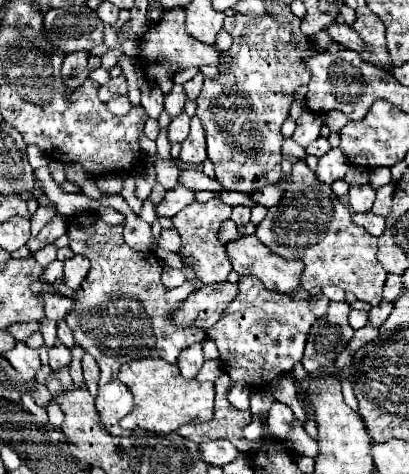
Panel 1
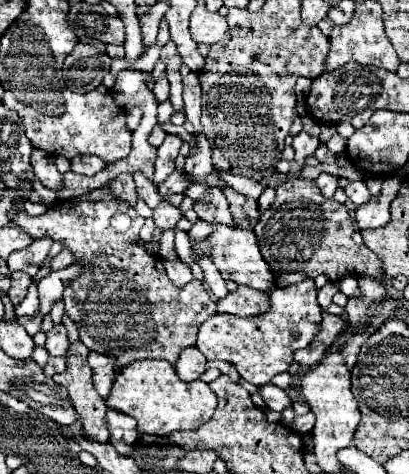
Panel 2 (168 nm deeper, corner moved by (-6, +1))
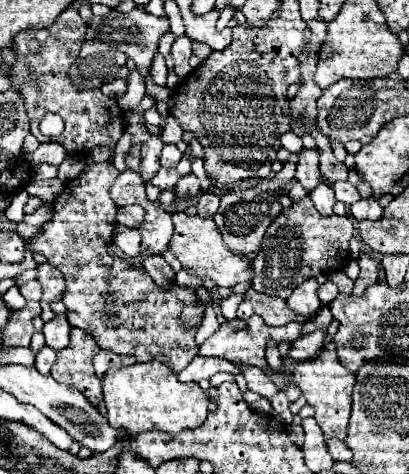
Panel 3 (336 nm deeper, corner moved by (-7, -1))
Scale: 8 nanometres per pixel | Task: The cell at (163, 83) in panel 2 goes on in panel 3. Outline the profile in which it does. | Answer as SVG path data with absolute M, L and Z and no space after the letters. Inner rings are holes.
M155 55L153 65L151 65L151 73L153 73L153 81L157 85L165 85L165 81L167 81L167 67L165 67L165 59L161 55Z

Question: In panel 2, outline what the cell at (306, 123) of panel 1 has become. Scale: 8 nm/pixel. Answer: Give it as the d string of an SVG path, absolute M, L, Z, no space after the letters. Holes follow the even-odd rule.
M302 131L302 133L298 133L298 135L294 137L292 147L294 147L294 151L296 151L296 161L298 161L300 167L304 167L304 159L306 159L306 157L314 155L314 151L318 149L318 145L320 145L320 141L318 141L318 139L312 139L306 131Z

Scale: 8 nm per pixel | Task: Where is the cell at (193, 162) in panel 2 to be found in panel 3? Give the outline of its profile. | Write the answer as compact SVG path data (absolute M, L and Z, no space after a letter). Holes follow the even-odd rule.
M189 173L189 175L183 175L177 183L177 199L191 199L195 197L197 193L201 191L201 181L197 175Z

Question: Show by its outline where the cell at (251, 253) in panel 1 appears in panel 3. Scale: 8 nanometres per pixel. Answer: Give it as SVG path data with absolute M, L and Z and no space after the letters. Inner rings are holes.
M173 213L173 225L175 225L175 233L171 237L169 247L173 249L173 253L183 263L185 269L193 271L201 279L211 277L219 287L233 287L235 283L251 283L253 279L251 259L241 257L233 253L231 249L227 249L213 219L187 217L185 213Z

